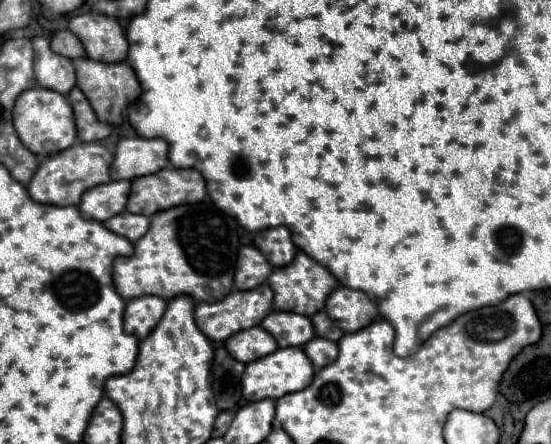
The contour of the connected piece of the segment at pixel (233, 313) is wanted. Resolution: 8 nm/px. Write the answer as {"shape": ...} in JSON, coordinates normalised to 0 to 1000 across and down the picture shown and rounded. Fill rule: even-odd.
{"shape":[[[475,637],[465,651],[454,655],[421,655],[417,664],[410,664],[403,678],[396,682],[359,682],[356,687],[356,732],[363,736],[363,745],[385,764],[385,768],[407,768],[417,755],[425,755],[428,745],[472,732],[472,723],[494,700],[494,673],[497,660],[490,651],[486,637]]]}

